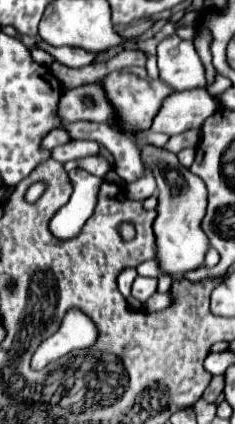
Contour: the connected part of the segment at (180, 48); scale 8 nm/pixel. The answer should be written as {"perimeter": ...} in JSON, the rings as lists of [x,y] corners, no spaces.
{"perimeter":[[[178,35],[166,37],[158,45],[158,71],[160,79],[176,91],[206,89],[204,65],[194,49],[192,41],[184,41]]]}

